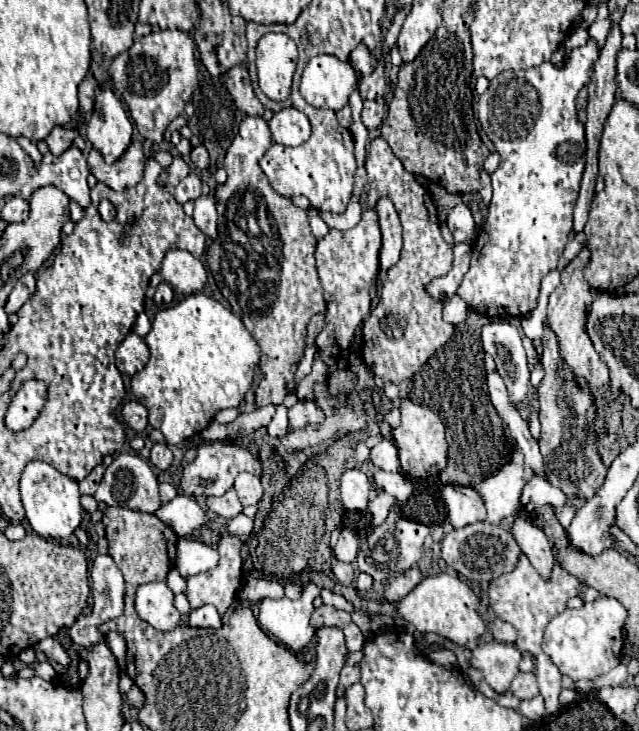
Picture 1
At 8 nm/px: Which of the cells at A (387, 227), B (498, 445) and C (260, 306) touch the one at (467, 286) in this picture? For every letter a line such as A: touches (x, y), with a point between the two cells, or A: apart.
A: apart
B: touches (481, 314)
C: apart

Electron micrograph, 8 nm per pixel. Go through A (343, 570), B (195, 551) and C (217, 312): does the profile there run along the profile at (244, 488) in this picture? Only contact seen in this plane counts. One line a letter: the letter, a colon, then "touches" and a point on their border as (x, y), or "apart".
A: apart
B: apart
C: apart

